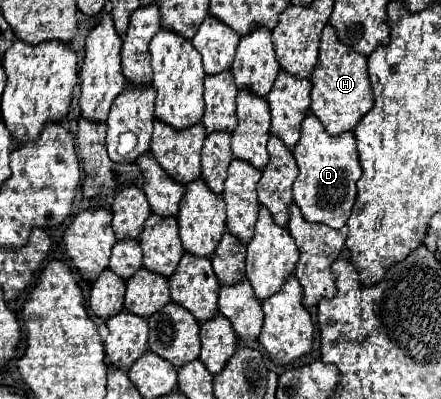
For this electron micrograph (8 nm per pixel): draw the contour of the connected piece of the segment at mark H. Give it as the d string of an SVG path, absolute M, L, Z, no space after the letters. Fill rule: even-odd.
M327 23L321 33L319 45L319 67L311 73L311 113L319 117L327 133L345 133L351 131L357 121L373 107L373 89L367 75L367 57L343 45L335 33L335 29Z

